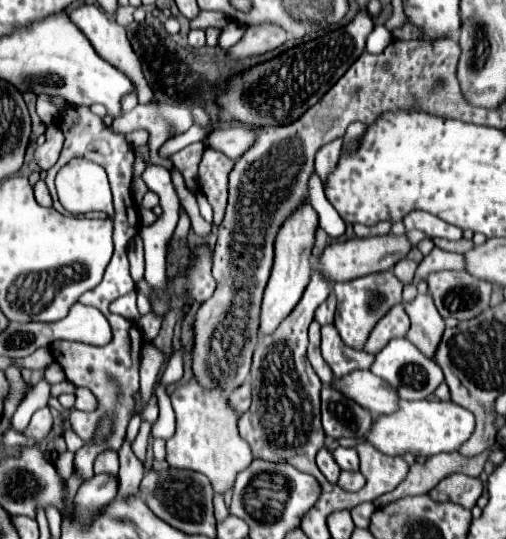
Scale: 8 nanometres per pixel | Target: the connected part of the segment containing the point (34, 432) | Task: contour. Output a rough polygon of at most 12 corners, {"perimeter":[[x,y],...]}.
{"perimeter":[[41,408],[33,414],[23,434],[35,438],[49,436],[53,418],[49,408]]}

